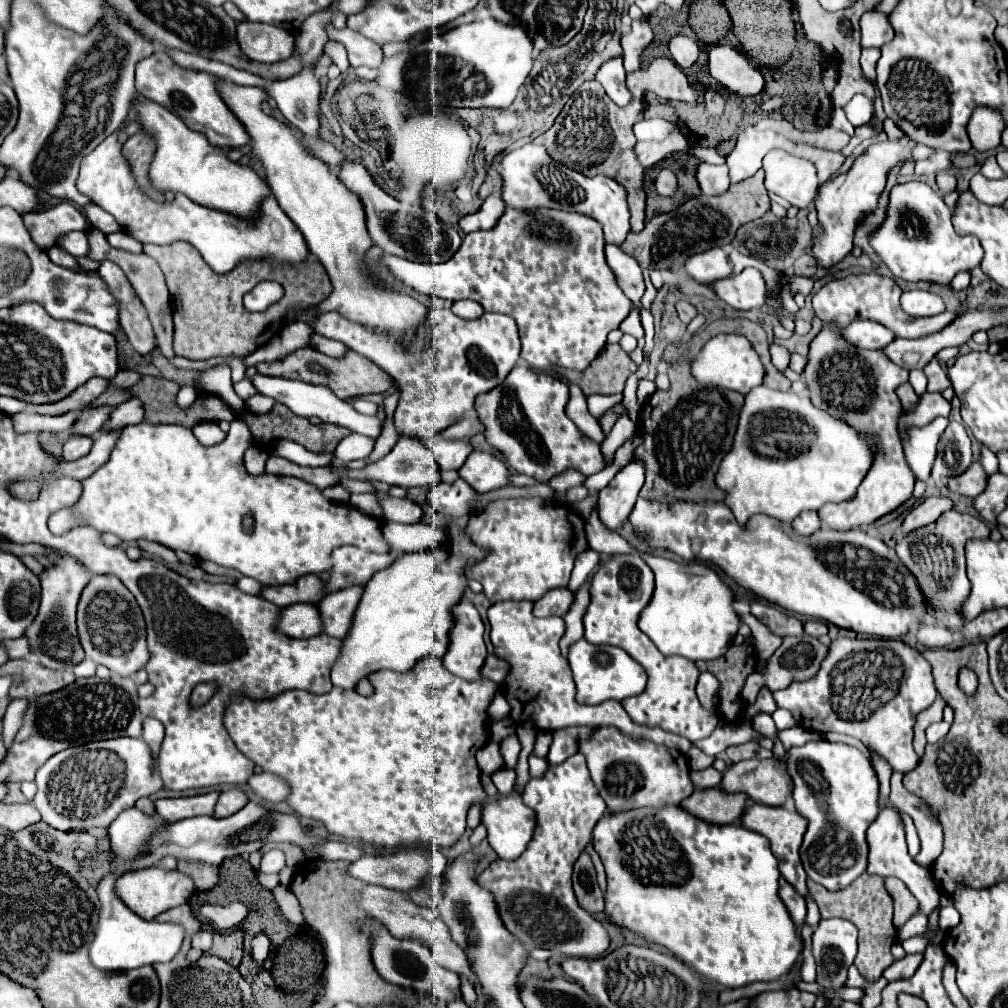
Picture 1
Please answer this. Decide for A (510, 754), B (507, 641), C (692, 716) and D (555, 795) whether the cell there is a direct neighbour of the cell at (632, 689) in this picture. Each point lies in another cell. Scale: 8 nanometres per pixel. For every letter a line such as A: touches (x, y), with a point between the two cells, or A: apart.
A: apart
B: touches (575, 690)
C: touches (630, 657)
D: apart

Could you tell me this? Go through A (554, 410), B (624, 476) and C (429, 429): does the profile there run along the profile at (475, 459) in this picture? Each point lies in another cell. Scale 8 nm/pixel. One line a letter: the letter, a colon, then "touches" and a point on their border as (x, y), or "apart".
A: touches (504, 460)
B: apart
C: apart

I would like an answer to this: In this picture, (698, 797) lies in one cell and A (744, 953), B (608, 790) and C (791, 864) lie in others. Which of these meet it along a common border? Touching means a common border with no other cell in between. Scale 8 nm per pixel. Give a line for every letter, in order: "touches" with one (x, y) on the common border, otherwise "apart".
A: touches (705, 819)
B: touches (688, 796)
C: touches (744, 812)

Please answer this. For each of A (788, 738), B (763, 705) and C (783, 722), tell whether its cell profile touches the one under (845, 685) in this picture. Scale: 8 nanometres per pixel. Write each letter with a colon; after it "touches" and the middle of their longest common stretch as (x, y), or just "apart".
A: touches (809, 729)
B: touches (774, 700)
C: touches (789, 712)

